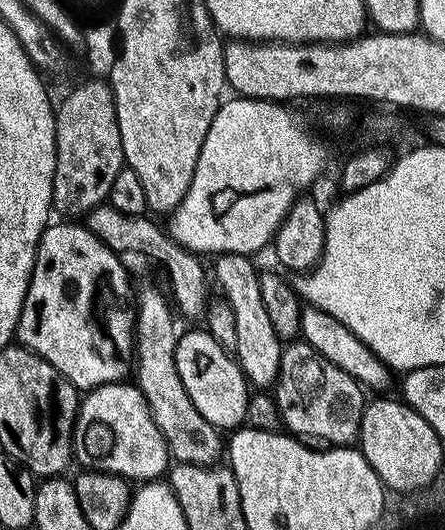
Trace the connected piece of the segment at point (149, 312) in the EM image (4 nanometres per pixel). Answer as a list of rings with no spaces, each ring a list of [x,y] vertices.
[[[155,287],[145,288],[140,295],[138,292],[137,306],[133,311],[133,375],[136,375],[134,378],[139,392],[149,405],[153,421],[157,421],[157,429],[161,429],[165,437],[170,458],[175,463],[209,467],[218,464],[222,455],[224,458],[225,439],[221,431],[201,417],[201,413],[194,408],[178,376],[174,365],[176,316],[168,296],[164,292],[163,295]]]

